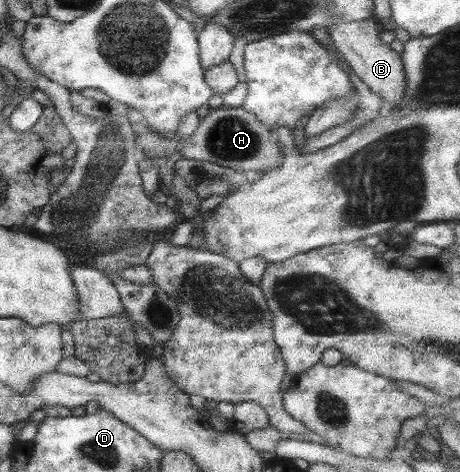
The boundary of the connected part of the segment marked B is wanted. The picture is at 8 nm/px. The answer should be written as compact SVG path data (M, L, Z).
M369 18L362 22L332 21L327 28L335 49L341 53L345 63L351 67L358 79L383 102L394 106L400 103L406 88L402 57L391 49L390 44L381 41L381 25L375 19Z

